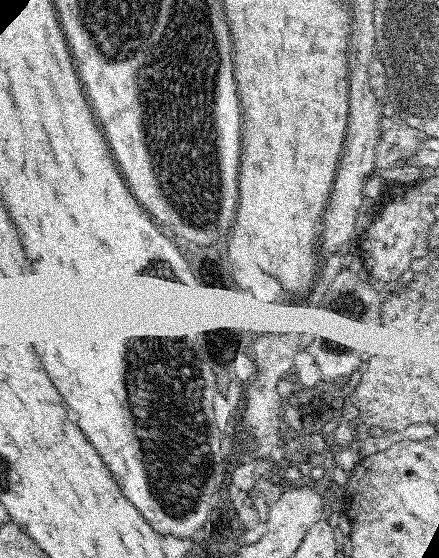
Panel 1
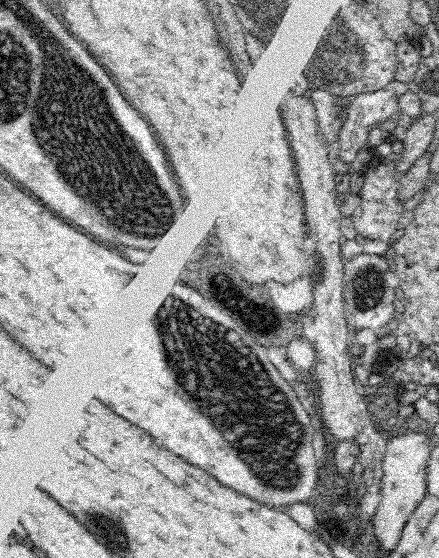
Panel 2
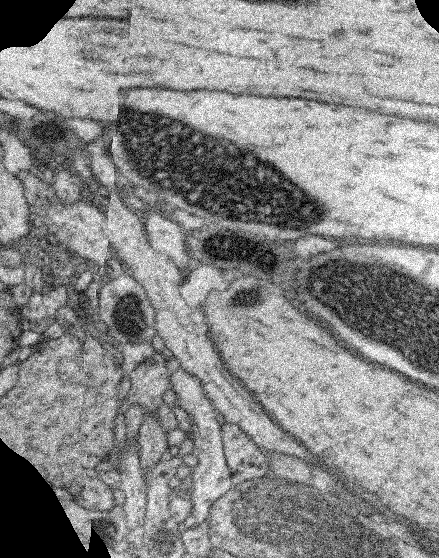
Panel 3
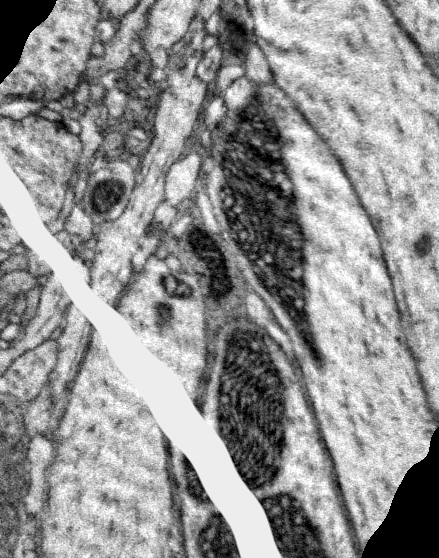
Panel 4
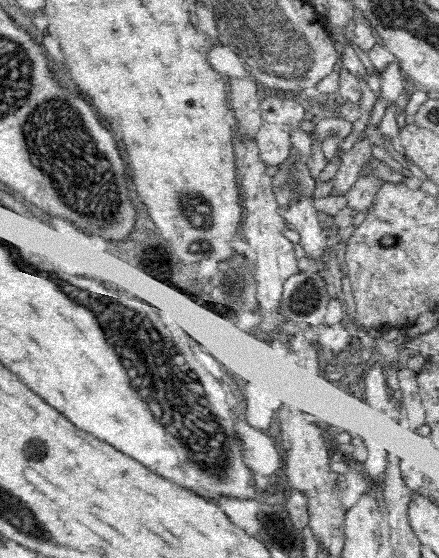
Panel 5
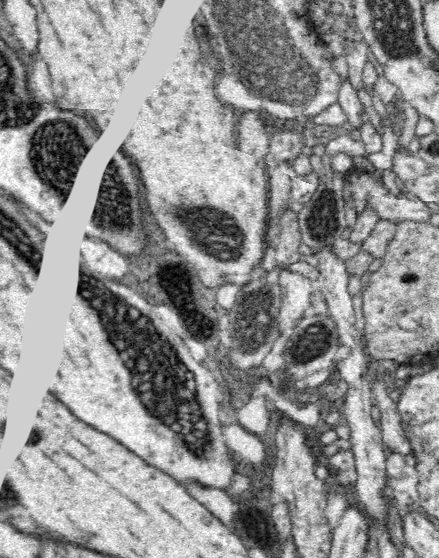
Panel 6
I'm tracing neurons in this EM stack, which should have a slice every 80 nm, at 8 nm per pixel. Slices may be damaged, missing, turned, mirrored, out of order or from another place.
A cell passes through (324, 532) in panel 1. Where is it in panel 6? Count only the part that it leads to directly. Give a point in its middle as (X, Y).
(438, 557)

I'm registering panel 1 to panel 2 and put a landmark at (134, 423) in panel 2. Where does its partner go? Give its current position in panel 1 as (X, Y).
(63, 390)

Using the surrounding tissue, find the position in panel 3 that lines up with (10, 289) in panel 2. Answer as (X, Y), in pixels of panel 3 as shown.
(396, 150)

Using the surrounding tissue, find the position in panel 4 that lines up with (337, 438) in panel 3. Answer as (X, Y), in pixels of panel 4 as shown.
(81, 444)

